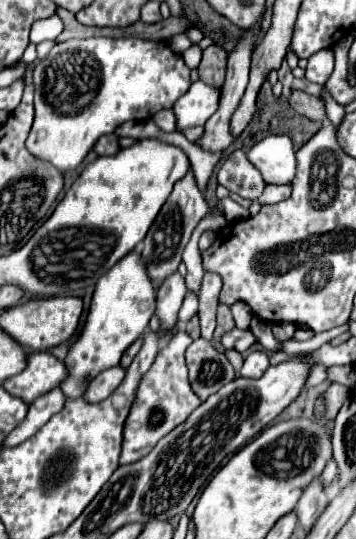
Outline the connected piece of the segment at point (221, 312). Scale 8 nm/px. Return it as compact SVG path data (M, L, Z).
M219 306L217 310L217 330L215 330L215 340L219 342L219 336L225 334L227 330L231 330L235 324L233 324L233 316L229 312L229 306Z

